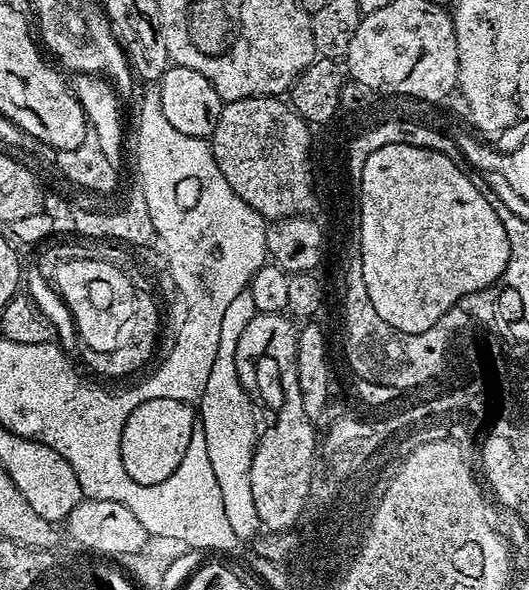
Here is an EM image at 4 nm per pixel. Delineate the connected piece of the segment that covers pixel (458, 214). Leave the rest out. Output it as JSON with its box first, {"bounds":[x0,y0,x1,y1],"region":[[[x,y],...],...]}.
{"bounds":[361,144,510,333],"region":[[[404,144],[383,145],[382,149],[374,149],[365,159],[364,188],[362,189],[361,207],[364,209],[364,261],[362,272],[366,281],[366,290],[374,303],[374,309],[383,321],[388,321],[395,329],[403,333],[422,333],[430,326],[437,326],[447,316],[452,300],[456,295],[464,295],[465,291],[484,286],[496,274],[505,274],[510,261],[510,241],[506,237],[506,229],[502,229],[502,221],[498,221],[498,213],[494,213],[492,199],[471,179],[457,160],[447,160],[440,155],[429,154],[428,150],[413,150],[413,146]]]}

